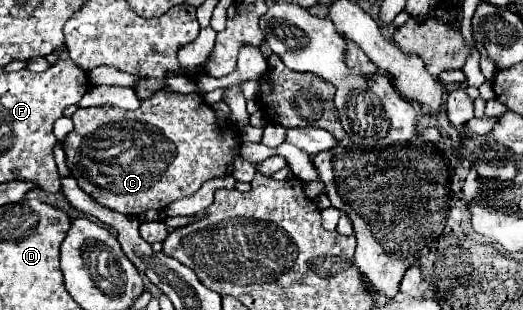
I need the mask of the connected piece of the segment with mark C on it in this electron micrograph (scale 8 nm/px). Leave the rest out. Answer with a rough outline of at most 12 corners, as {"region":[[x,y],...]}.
{"region":[[199,93],[79,109],[71,175],[123,215],[229,175],[241,145]]}

